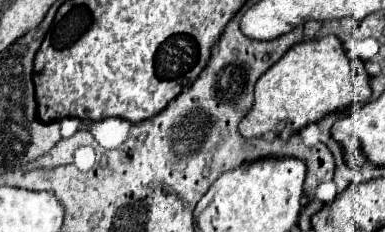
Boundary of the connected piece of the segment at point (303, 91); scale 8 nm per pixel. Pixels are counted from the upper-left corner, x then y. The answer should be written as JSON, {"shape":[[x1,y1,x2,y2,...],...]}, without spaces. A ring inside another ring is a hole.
{"shape":[[327,35,315,41,297,43,259,77,255,101,239,123,239,133,243,137,263,137,267,131,283,133,283,129,287,129,287,133,297,133,305,125,323,119,327,113,352,105,351,81,353,71,349,55,337,37]]}

